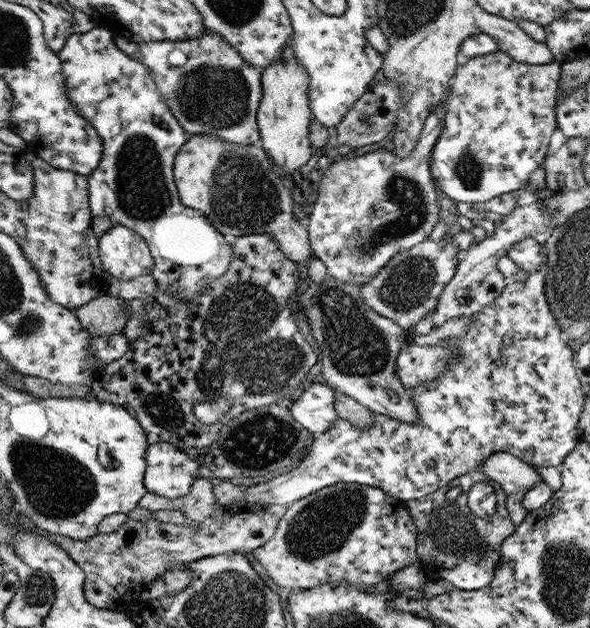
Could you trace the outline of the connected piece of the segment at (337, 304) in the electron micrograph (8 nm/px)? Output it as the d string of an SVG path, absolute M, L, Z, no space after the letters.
M328 275L323 282L310 282L306 292L299 298L300 305L304 307L304 312L309 319L311 333L320 347L321 372L326 379L326 385L348 395L348 397L356 400L360 406L366 407L374 414L398 419L406 424L415 423L419 419L416 407L412 405L411 397L402 385L396 371L399 351L406 342L412 341L413 335L410 333L410 329L404 329L392 319L376 313L362 299L360 288L359 284L336 281Z

